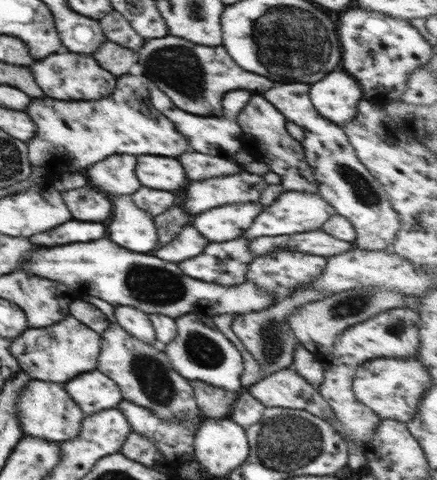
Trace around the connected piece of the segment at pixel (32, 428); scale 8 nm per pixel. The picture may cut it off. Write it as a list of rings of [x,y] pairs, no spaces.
[[[30,379],[23,388],[24,392],[16,400],[16,415],[24,436],[32,436],[50,441],[67,441],[78,438],[82,430],[85,414],[74,404],[66,393],[63,383]]]

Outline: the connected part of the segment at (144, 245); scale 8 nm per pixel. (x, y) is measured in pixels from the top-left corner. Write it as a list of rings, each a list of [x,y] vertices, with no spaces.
[[[130,196],[112,198],[114,214],[108,226],[110,240],[132,252],[147,253],[158,247],[158,233],[153,216],[138,208]]]

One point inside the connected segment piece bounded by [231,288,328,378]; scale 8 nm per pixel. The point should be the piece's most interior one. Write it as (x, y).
(266, 334)

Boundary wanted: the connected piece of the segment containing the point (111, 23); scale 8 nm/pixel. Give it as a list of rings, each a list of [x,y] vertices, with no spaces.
[[[112,9],[105,17],[100,19],[102,32],[106,36],[106,40],[120,44],[124,48],[135,50],[146,42],[136,31],[132,29],[129,20],[124,18],[117,10]]]

